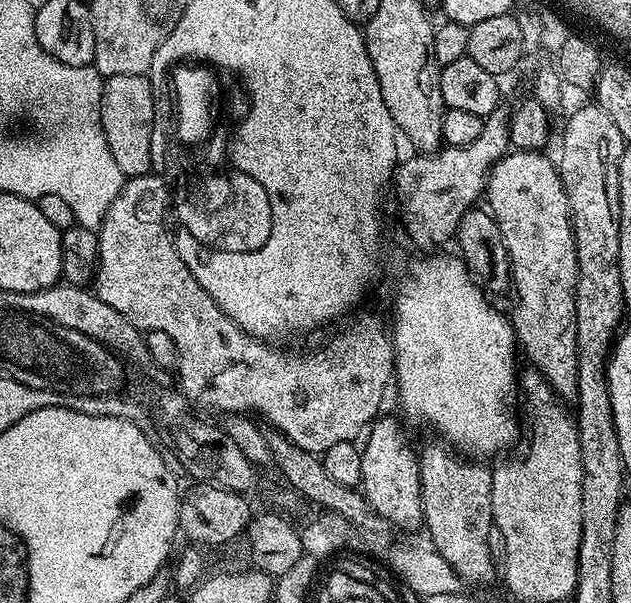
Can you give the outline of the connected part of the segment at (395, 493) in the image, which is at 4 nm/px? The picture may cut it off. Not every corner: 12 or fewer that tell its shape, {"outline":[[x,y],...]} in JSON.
{"outline":[[392,419],[367,428],[359,490],[404,531],[424,522],[417,452]]}

